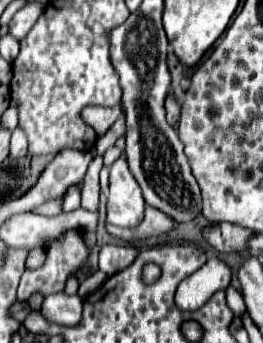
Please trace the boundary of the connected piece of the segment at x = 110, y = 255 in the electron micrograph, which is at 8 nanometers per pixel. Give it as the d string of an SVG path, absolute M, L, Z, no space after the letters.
M102 245L100 247L100 271L106 275L116 275L118 271L126 269L138 251L134 247L118 247L118 245Z

